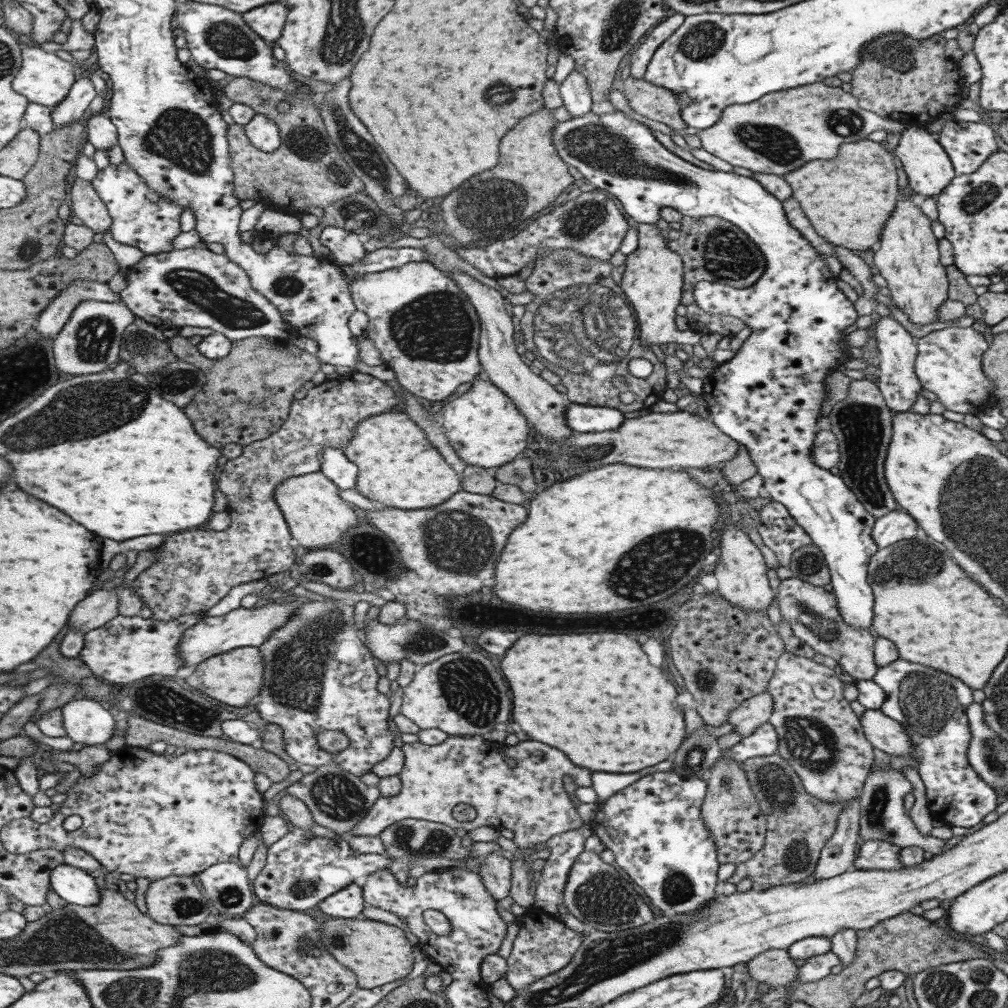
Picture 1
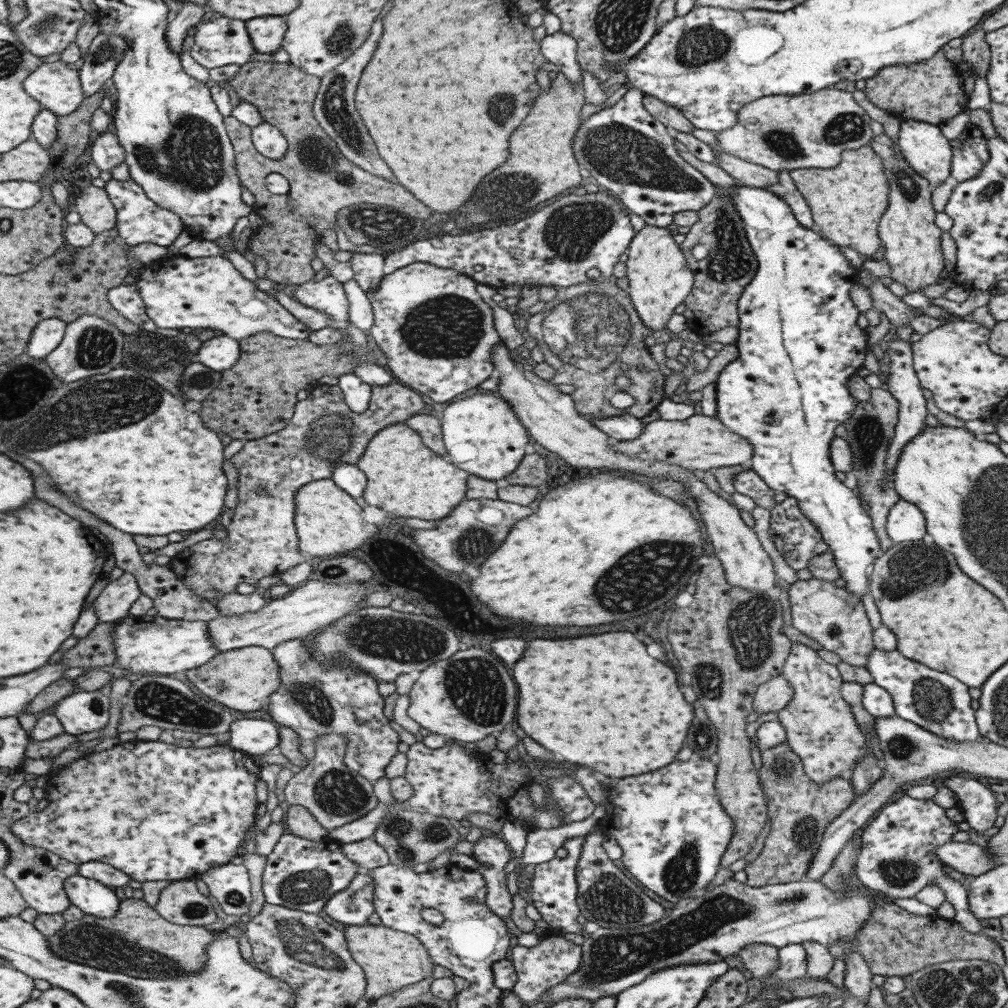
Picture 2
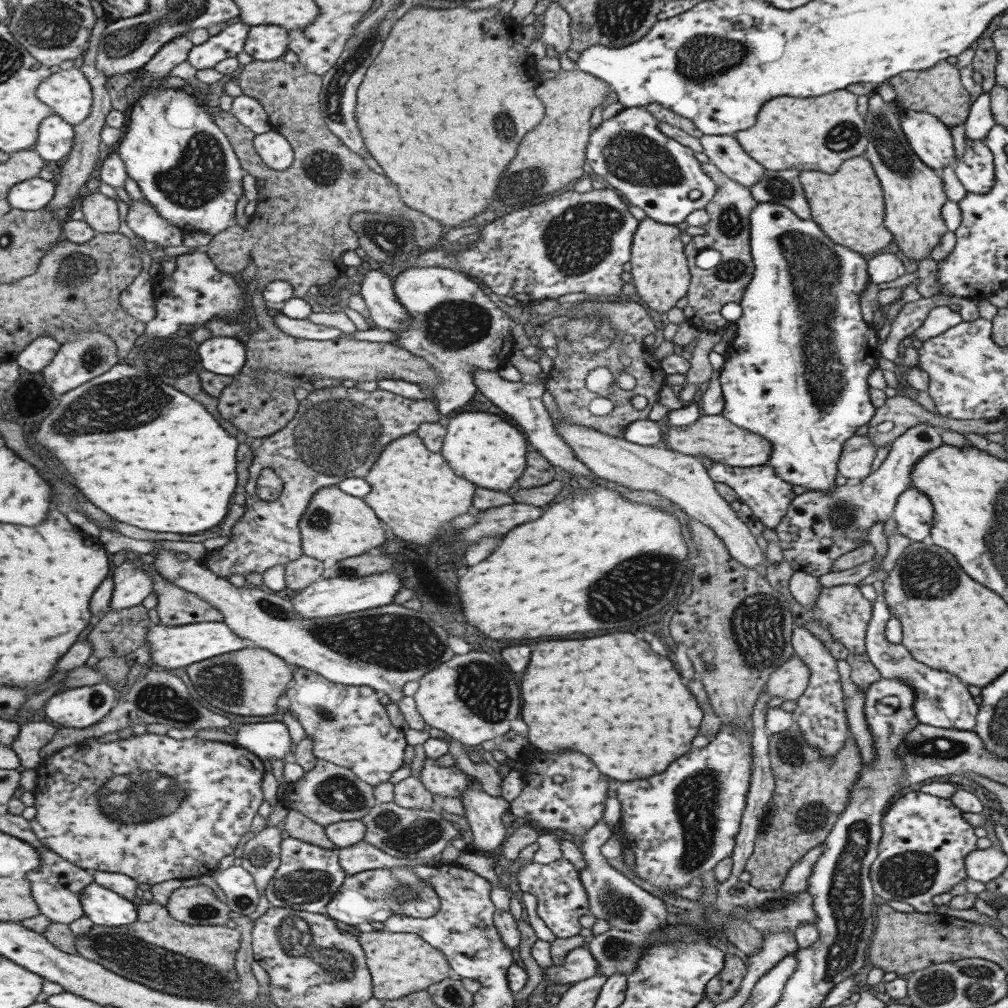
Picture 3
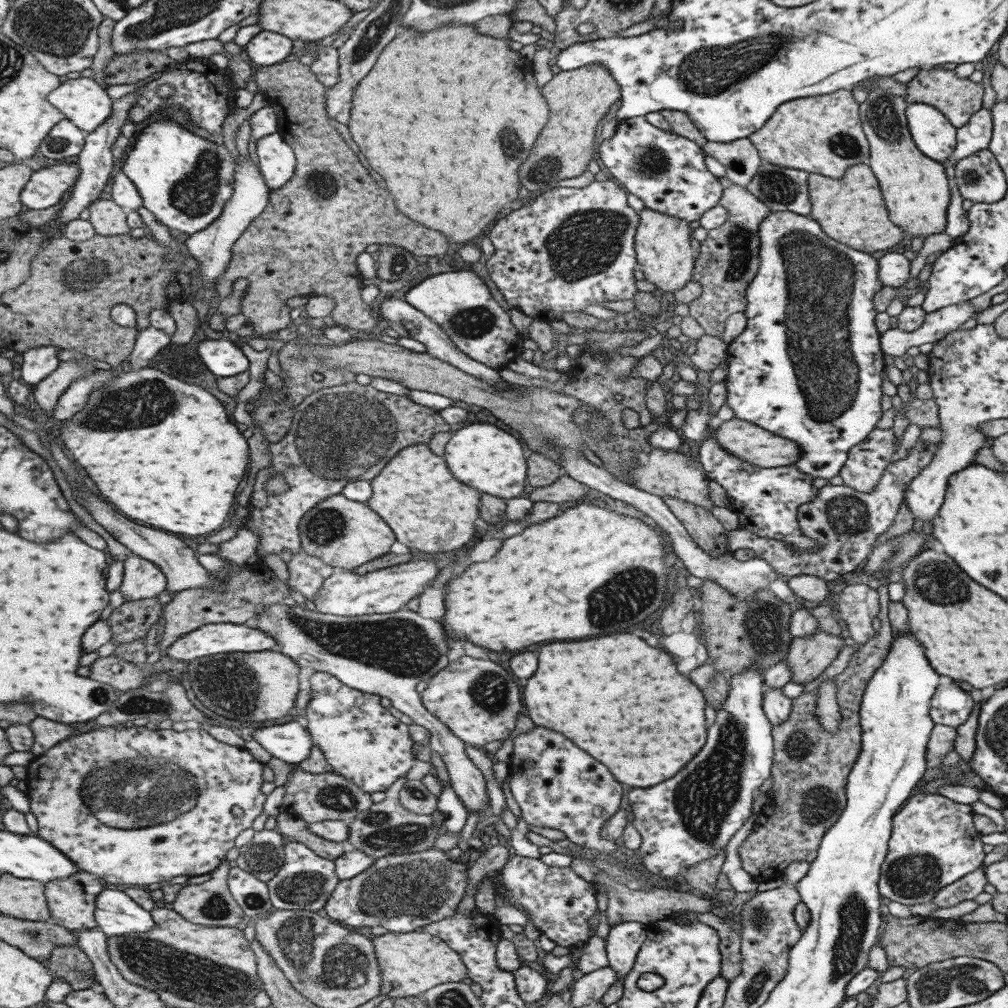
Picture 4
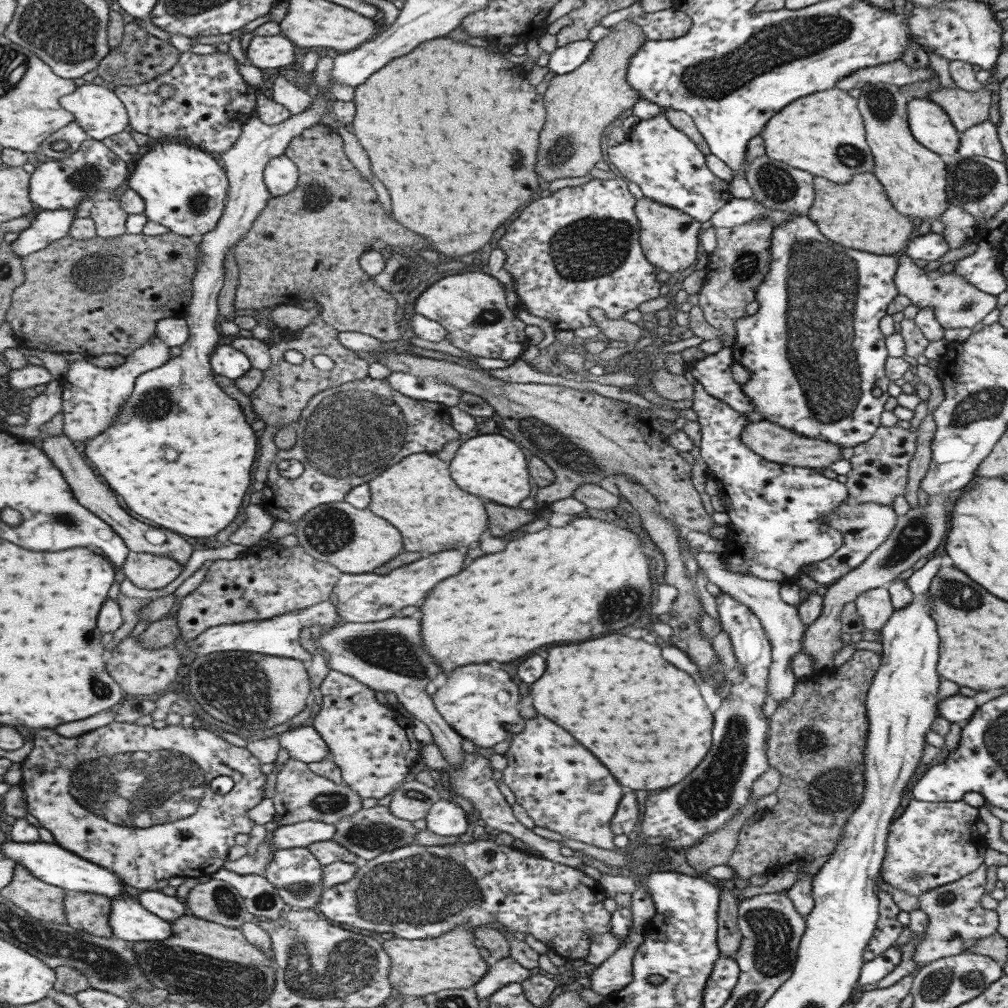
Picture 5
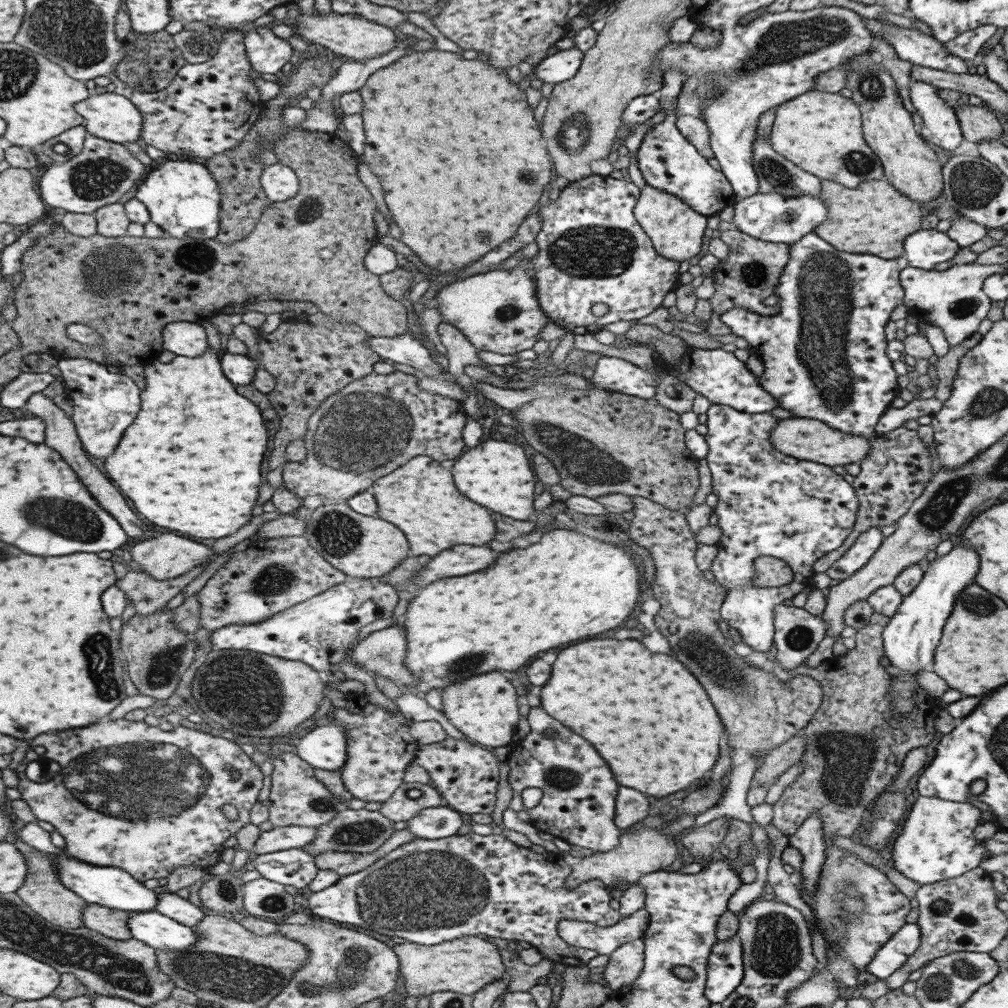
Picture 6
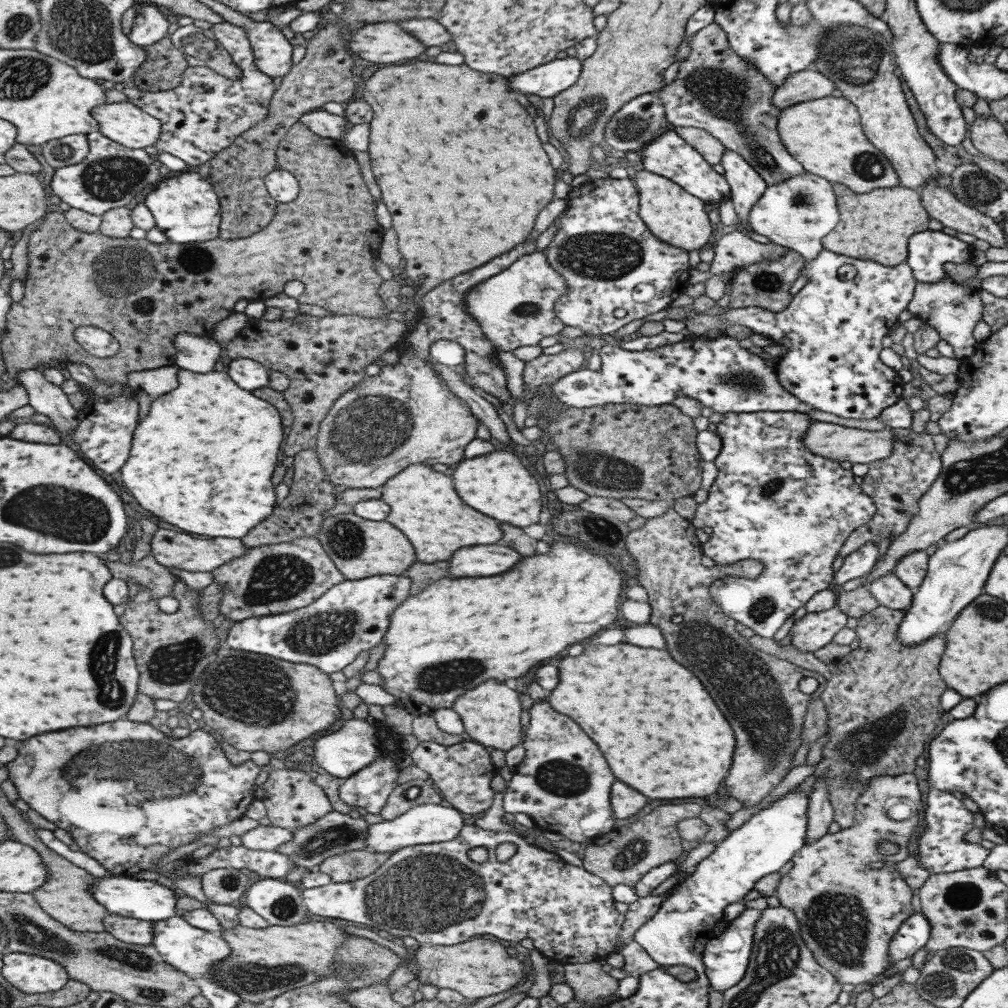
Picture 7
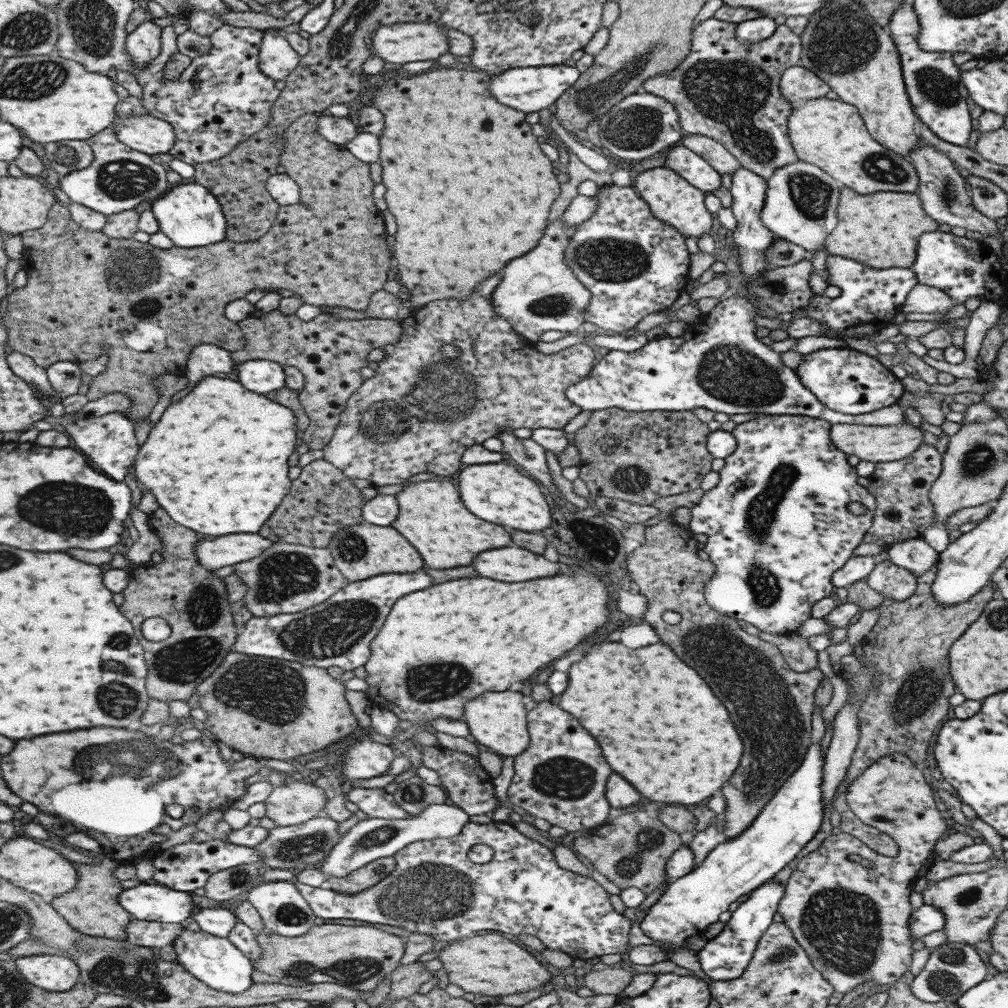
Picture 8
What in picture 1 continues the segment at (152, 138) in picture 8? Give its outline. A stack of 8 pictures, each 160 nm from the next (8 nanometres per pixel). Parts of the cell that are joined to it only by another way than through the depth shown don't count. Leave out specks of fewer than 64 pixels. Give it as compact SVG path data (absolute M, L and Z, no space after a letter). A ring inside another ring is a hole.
M35 45L24 46L22 55L24 61L20 72L12 82L13 88L32 103L55 108L68 97L69 91L77 82L73 61L63 60L55 53L47 52Z

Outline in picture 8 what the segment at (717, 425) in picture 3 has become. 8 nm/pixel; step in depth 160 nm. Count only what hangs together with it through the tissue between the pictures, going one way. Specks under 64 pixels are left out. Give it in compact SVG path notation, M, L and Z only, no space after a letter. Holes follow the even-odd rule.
M906 423L891 426L863 426L861 424L834 424L829 429L829 440L846 456L857 456L867 462L891 462L908 457L922 443L919 427Z

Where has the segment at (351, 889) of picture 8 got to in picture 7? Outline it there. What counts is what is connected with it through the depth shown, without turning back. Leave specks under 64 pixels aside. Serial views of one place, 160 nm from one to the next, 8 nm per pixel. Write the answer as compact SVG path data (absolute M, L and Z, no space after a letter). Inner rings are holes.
M359 849L324 858L315 869L328 874L330 882L351 882L371 874L389 855Z

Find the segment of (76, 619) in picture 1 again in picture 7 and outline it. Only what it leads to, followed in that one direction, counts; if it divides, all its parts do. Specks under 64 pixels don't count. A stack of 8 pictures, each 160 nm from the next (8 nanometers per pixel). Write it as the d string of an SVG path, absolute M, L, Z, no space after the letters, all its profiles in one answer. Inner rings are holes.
M161 526L153 533L150 540L150 555L165 568L172 566L187 572L211 572L218 566L240 557L248 548L238 538L207 538L192 536L189 533L179 533L171 530L163 530Z

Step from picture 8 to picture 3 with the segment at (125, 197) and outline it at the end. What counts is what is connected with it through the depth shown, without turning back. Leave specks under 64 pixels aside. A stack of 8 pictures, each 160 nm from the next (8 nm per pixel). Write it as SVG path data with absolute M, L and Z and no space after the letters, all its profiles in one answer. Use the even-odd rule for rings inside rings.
M35 177L15 185L8 194L12 208L39 211L49 205L57 191L57 180Z

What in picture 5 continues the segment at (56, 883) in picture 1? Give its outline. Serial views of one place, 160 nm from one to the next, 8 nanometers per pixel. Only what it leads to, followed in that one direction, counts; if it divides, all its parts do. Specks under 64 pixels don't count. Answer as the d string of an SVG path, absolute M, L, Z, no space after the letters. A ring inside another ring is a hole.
M133 897L111 900L108 925L112 937L128 941L158 941L170 935L170 923L145 910Z

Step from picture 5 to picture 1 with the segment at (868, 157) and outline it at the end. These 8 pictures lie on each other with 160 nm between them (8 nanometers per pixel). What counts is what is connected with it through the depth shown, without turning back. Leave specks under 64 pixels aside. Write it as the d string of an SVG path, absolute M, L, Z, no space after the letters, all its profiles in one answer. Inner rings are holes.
M817 82L793 90L779 90L777 94L765 94L757 102L726 106L717 122L696 135L700 148L732 167L784 177L809 160L833 158L841 142L857 142L875 130L901 133L906 127L906 123L863 110L857 99L841 87L823 86Z

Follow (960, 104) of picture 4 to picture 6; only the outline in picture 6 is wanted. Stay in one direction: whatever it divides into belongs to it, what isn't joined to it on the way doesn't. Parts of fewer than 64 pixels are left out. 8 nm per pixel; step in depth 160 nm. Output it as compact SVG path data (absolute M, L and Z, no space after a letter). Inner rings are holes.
M969 103L955 105L954 113L962 138L969 142L997 141L1003 132L993 111L983 103L978 106Z

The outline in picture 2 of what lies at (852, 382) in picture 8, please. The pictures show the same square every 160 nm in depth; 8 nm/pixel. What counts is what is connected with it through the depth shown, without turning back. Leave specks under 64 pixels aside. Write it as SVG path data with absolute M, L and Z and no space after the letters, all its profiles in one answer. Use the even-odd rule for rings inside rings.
M738 183L728 194L728 198L734 204L737 215L741 216L746 242L751 248L758 267L756 268L753 279L744 287L743 293L736 300L736 313L739 319L737 328L739 331L734 344L736 345L735 348L737 348L737 357L736 362L724 366L715 379L716 411L714 416L719 419L719 422L729 432L733 432L737 436L749 441L753 449L752 457L749 460L750 469L769 488L773 488L773 491L783 492L787 497L797 501L797 506L801 514L816 526L821 540L833 555L835 566L839 571L839 577L845 582L844 589L853 596L861 597L868 590L867 581L870 564L875 560L876 556L882 553L882 550L874 533L870 516L861 507L861 502L855 493L835 478L835 470L829 460L828 453L830 438L834 437L833 429L839 426L840 423L845 422L845 419L851 414L852 408L858 403L857 400L849 395L845 383L852 374L856 374L857 370L862 368L865 353L870 350L867 348L864 329L861 329L855 323L859 312L849 299L849 289L852 285L857 284L859 280L858 271L851 268L851 265L847 263L847 259L841 255L841 252L837 251L837 246L829 244L816 230L807 229L799 225L794 216L791 215L789 207L776 194L764 188L743 186L741 183Z

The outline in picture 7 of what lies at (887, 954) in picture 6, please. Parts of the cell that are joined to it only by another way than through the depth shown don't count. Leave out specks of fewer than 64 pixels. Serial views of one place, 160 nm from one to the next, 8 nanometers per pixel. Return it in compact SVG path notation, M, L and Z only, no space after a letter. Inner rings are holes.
M913 912L899 925L887 945L888 959L891 962L887 969L890 969L897 960L909 958L919 949L924 948L929 935L928 920L920 912Z

